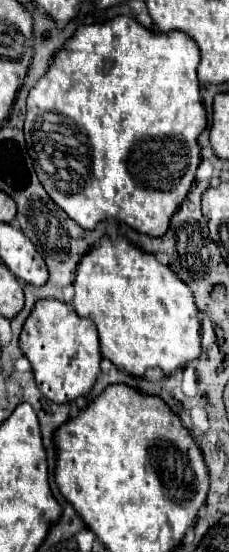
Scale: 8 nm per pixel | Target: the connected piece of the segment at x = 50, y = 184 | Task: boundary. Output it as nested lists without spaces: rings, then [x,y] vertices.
[[[118,16],[102,24],[80,26],[76,34],[72,36],[68,48],[62,48],[60,52],[56,52],[48,72],[38,80],[38,84],[30,90],[30,96],[28,96],[28,112],[26,112],[26,122],[24,122],[26,148],[30,156],[34,158],[38,180],[42,182],[48,196],[84,230],[94,230],[98,222],[102,220],[118,220],[134,228],[140,234],[148,234],[148,236],[166,234],[166,228],[170,226],[170,216],[174,216],[174,212],[178,210],[178,204],[182,204],[182,200],[188,196],[196,178],[196,170],[202,162],[198,136],[206,128],[208,116],[200,98],[200,82],[196,76],[198,64],[200,64],[200,50],[198,50],[198,44],[188,34],[152,32],[130,16]]]

